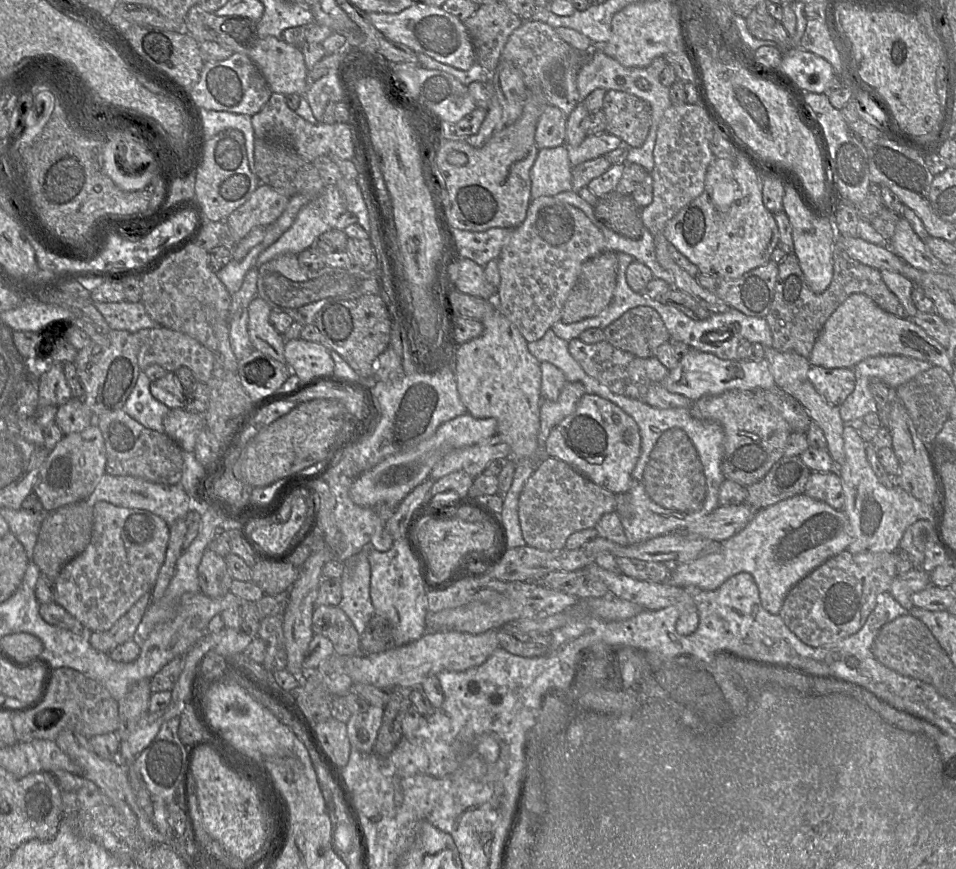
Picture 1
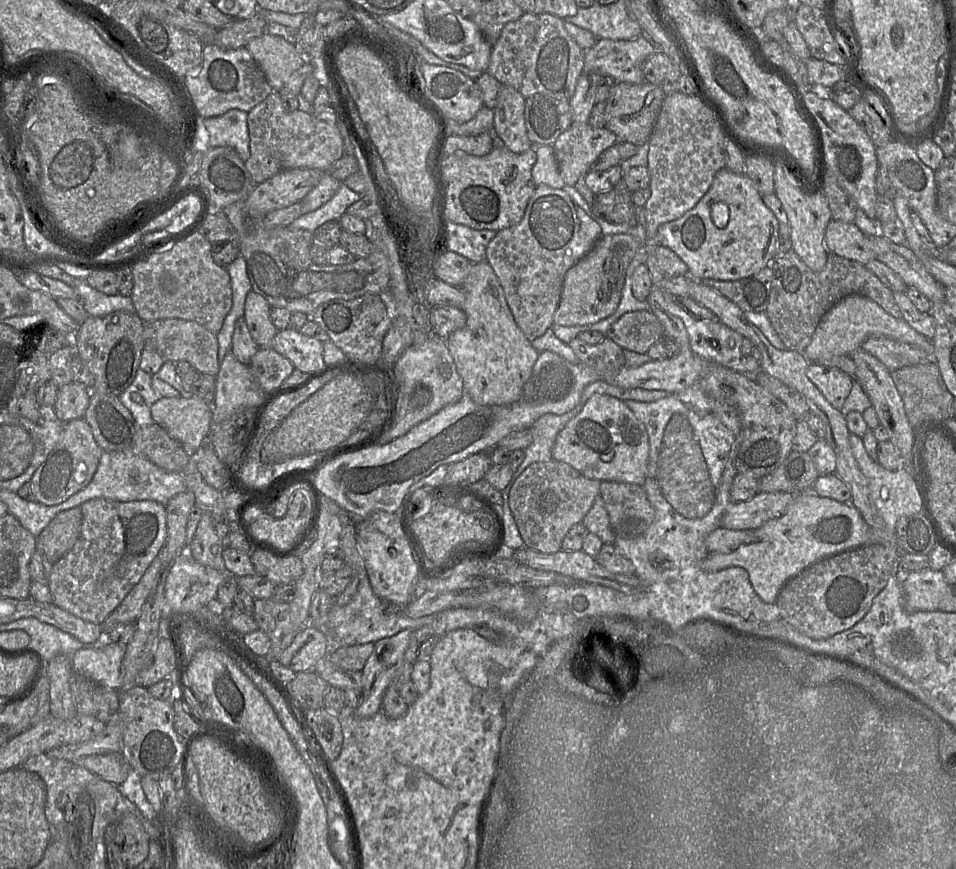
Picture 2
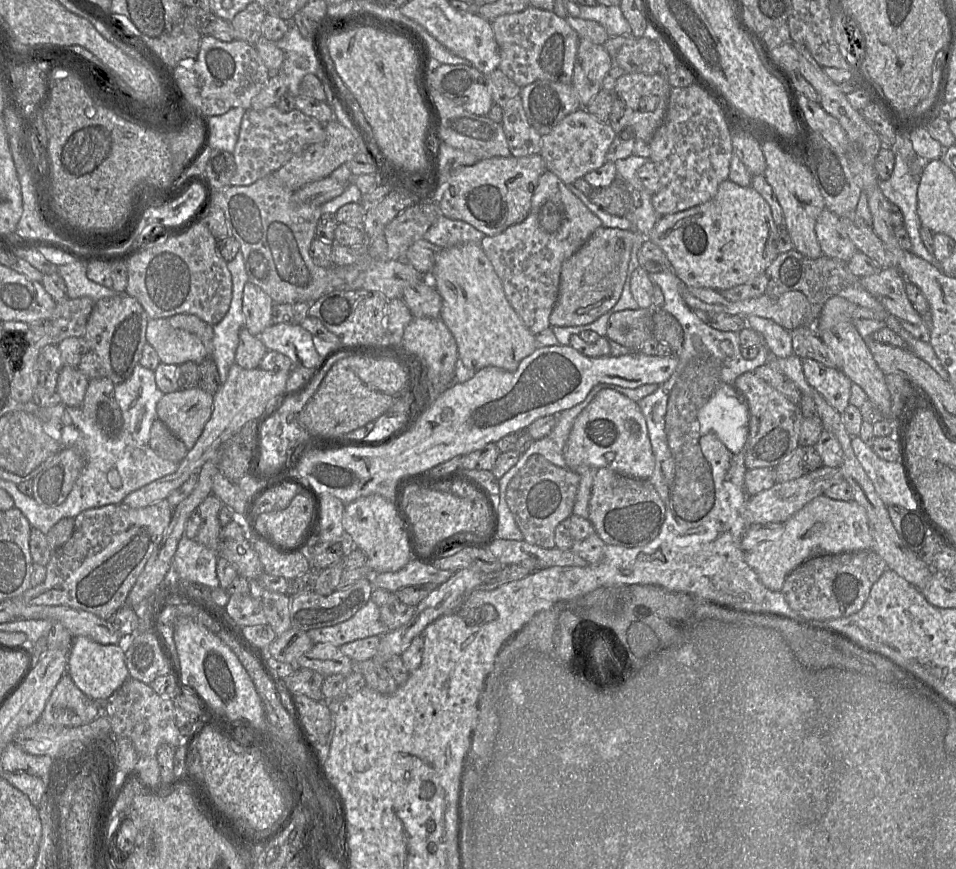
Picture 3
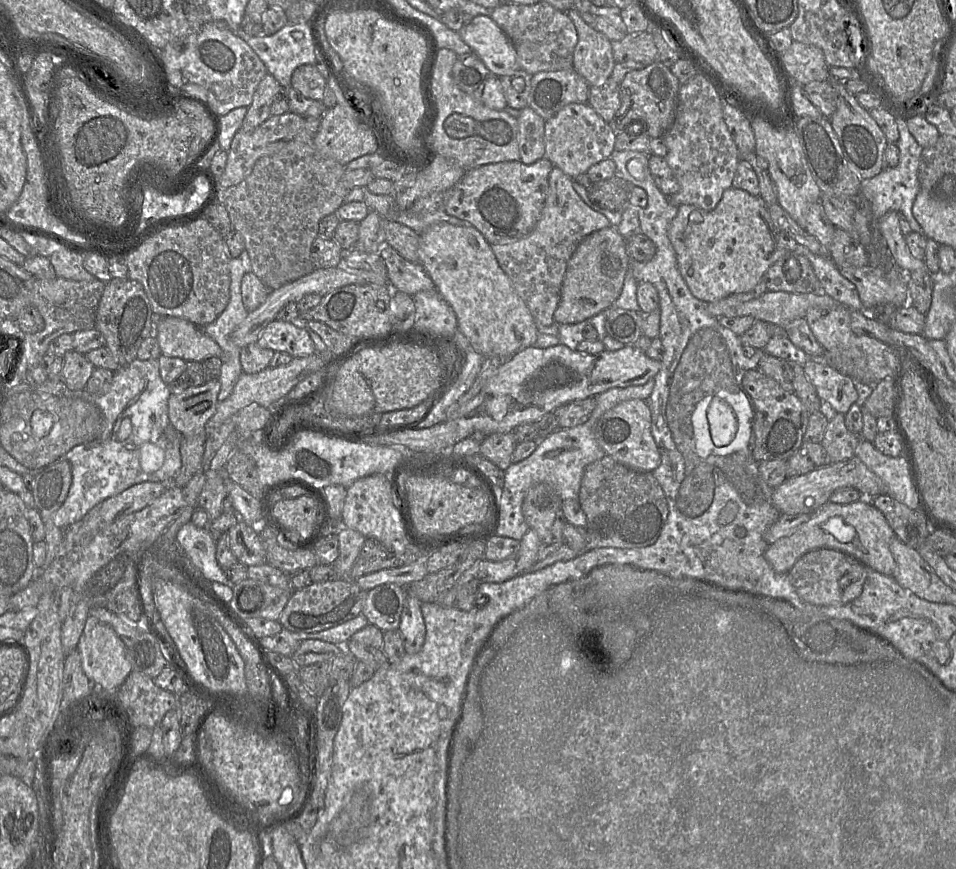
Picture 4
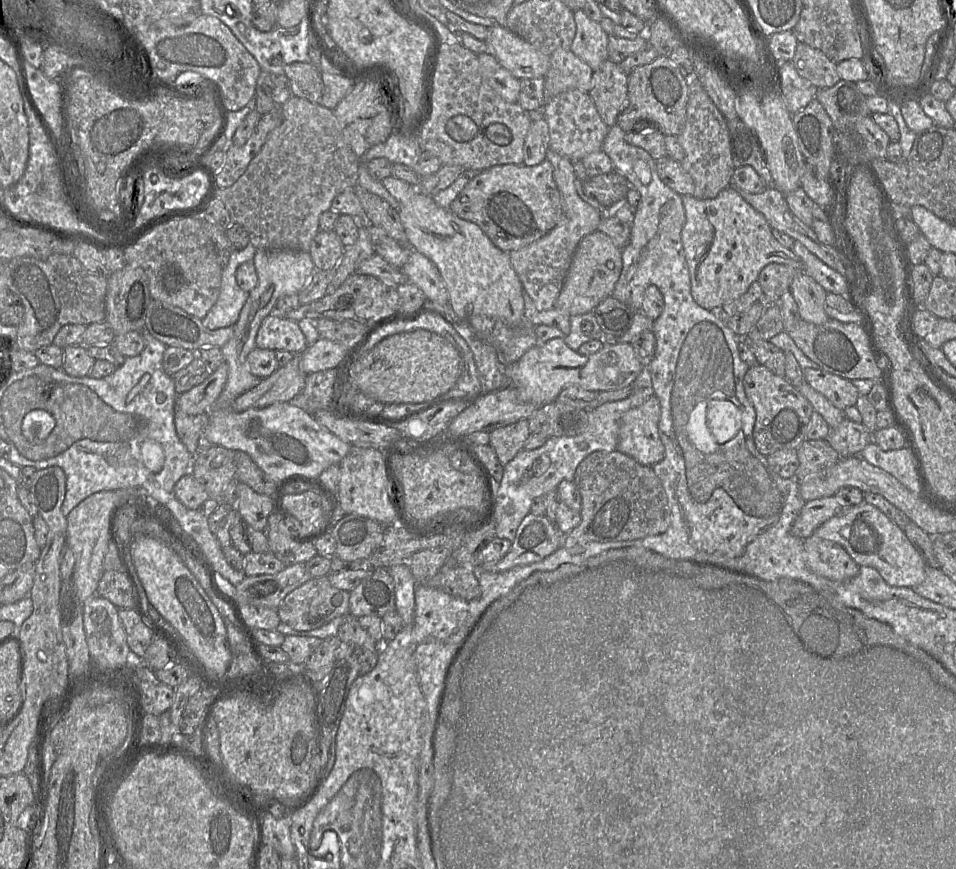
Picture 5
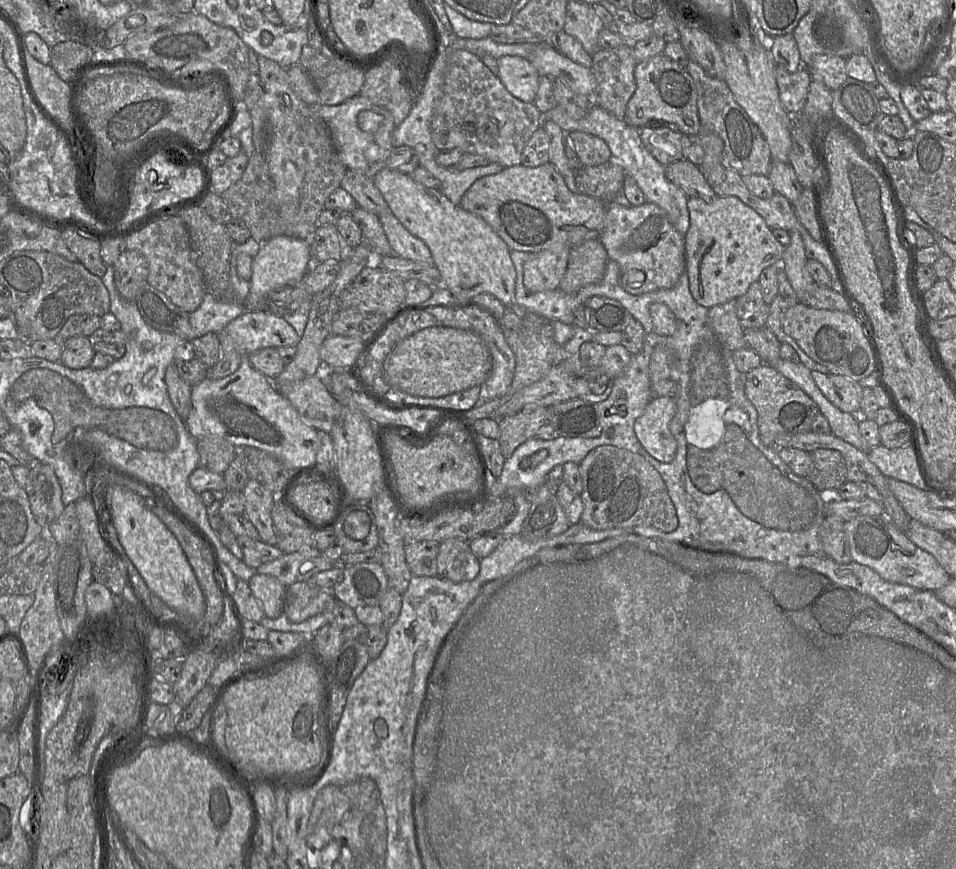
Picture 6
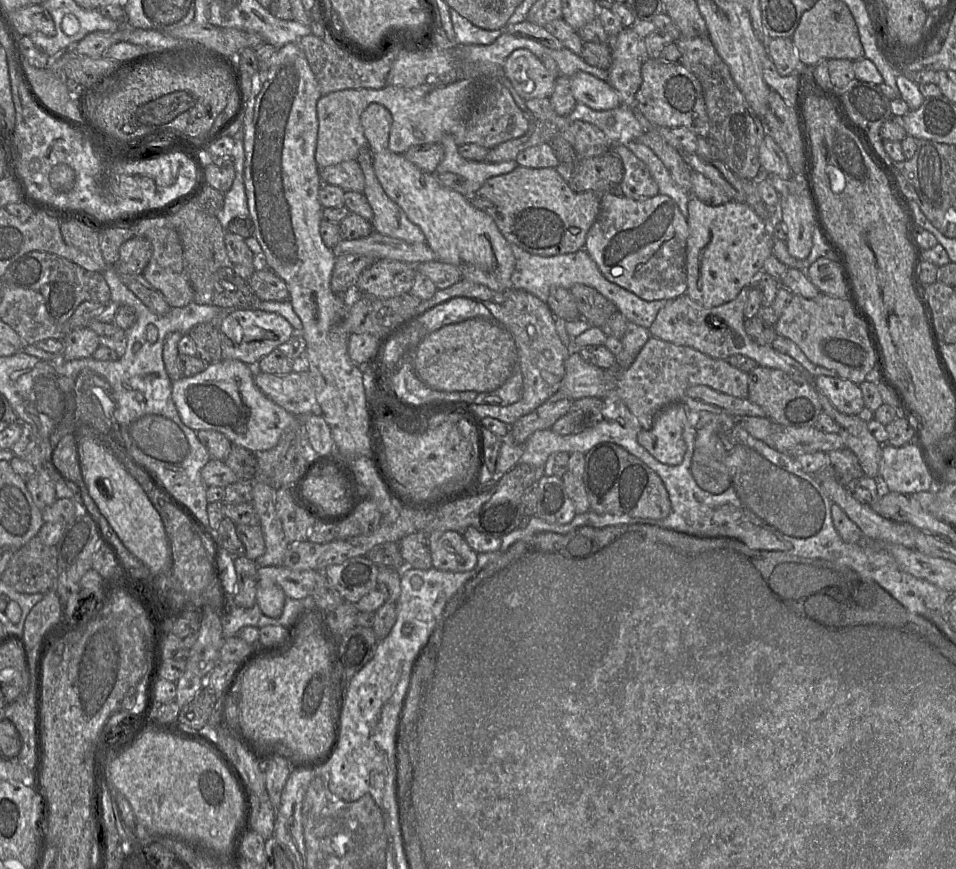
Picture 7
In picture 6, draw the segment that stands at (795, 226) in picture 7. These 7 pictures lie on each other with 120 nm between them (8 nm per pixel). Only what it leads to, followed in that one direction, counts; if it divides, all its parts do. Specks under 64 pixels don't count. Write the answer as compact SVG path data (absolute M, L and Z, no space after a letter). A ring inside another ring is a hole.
M797 230L788 231L790 243L785 246L780 269L782 269L795 290L798 302L806 304L806 292L813 285L814 279L807 269L807 256L802 236Z

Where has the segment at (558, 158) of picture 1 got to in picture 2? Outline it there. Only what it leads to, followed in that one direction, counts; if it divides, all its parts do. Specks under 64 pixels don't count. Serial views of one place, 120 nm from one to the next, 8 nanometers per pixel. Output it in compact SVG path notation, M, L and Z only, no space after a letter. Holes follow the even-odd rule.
M533 144L537 160L532 167L535 186L545 184L552 188L563 188L566 183L561 177L552 145Z

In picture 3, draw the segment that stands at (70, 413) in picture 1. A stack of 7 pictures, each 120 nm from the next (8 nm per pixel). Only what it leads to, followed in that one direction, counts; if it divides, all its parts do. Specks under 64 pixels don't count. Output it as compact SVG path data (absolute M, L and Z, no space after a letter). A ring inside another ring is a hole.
M63 365L56 389L58 399L69 407L81 407L88 383L89 379L78 367Z

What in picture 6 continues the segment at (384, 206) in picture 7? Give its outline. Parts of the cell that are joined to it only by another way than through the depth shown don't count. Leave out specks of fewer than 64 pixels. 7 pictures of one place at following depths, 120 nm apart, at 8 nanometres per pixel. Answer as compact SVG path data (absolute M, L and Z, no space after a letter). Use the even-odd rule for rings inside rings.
M392 211L382 212L378 217L395 255L430 266L435 265L427 245L412 235Z

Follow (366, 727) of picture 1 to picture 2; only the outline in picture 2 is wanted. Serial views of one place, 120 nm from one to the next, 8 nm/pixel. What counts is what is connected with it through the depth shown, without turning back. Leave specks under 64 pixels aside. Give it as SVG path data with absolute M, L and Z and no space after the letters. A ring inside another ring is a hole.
M405 629L375 642L374 651L362 669L362 702L354 710L356 716L368 718L382 710L383 695L403 665L412 634L413 630Z

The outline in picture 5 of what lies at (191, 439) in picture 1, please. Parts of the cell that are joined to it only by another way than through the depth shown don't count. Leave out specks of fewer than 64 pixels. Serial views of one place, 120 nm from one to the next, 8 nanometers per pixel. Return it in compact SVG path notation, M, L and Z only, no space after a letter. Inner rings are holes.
M224 361L201 384L177 395L175 407L187 415L199 415L208 412L221 394L228 377L228 366Z

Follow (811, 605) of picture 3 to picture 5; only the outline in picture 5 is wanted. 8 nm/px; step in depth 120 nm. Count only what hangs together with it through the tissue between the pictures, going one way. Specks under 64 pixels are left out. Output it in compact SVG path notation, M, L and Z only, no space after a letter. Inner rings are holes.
M815 534L804 541L806 562L816 575L832 581L845 581L856 577L860 566L839 544Z

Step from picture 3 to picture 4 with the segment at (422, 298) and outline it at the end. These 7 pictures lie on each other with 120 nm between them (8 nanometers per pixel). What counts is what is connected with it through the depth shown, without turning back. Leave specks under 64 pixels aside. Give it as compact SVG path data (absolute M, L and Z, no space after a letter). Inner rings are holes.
M387 243L381 247L379 255L386 266L392 290L414 296L420 291L436 289L421 263L406 260Z

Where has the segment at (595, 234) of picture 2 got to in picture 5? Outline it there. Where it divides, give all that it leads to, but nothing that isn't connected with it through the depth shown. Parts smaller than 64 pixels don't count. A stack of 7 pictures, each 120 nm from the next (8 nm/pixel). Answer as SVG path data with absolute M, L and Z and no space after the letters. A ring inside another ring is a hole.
M549 148L546 152L546 159L550 161L553 167L553 178L560 193L561 219L553 229L536 241L518 250L508 252L511 265L524 290L540 311L554 307L578 243L585 235L598 230L598 225L602 219L602 213L584 202L576 192L574 186L576 176L571 160Z

